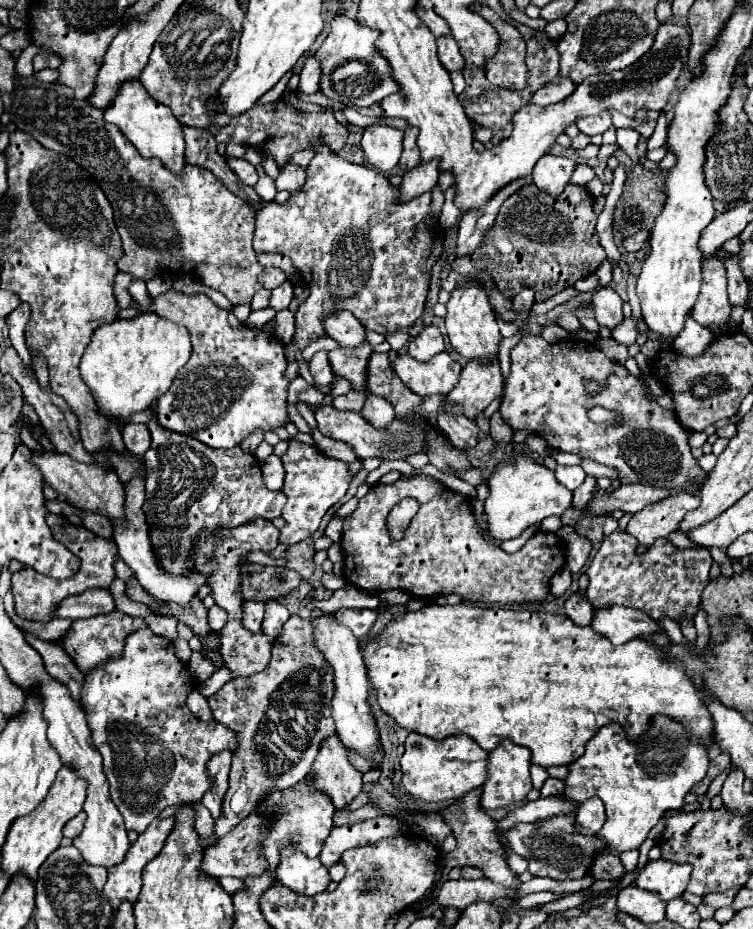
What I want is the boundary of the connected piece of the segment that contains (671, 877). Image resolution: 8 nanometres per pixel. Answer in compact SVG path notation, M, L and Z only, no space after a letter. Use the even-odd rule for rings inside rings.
M660 858L648 862L642 868L636 886L656 892L664 902L670 902L672 898L684 894L690 880L690 872L692 872L690 864L676 864Z

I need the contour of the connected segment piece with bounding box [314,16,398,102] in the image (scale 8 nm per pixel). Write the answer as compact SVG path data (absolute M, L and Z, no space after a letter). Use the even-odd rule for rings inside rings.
M336 16L336 18L332 20L332 30L330 30L328 38L326 38L324 44L320 46L320 50L314 54L316 60L322 64L322 80L320 80L322 88L320 88L320 90L324 90L324 94L326 94L326 86L330 86L330 76L332 76L332 72L334 72L338 66L342 66L344 62L350 62L350 60L360 60L360 62L366 62L368 66L372 66L372 70L374 70L376 76L378 76L378 82L380 82L380 84L378 84L378 102L380 102L384 96L396 92L398 84L392 80L390 66L388 66L388 62L378 54L378 50L374 48L374 40L376 40L376 38L378 38L378 32L376 32L376 30L370 30L370 28L366 28L366 26L360 26L358 22L354 22L354 20L348 18L348 16Z

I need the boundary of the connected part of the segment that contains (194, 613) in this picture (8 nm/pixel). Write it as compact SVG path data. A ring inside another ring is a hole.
M198 596L192 598L192 606L172 606L172 602L164 602L162 608L152 608L150 606L150 612L158 614L158 616L174 616L174 618L178 618L178 622L186 624L198 638L204 638L204 634L214 632L206 622L208 610L204 608L204 604L202 604L202 600Z

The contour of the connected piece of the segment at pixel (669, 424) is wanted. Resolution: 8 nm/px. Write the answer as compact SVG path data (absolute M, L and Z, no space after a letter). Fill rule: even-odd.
M540 336L522 338L512 350L512 368L506 378L500 414L512 430L524 428L530 434L538 434L554 450L578 454L580 458L590 458L600 464L612 466L620 476L620 484L640 482L646 486L680 490L680 486L688 486L688 482L696 482L696 478L708 476L696 464L696 458L692 456L690 446L688 446L688 432L678 424L674 410L660 408L652 398L648 398L644 394L642 382L638 378L634 378L624 366L614 364L602 350L590 346L588 342L566 340L566 342L558 342L558 344L548 344ZM584 378L598 380L600 384L606 386L606 390L594 398L586 396ZM594 406L602 406L606 410L618 412L622 416L622 422L618 426L594 424L592 420L588 420L588 414L586 414Z

